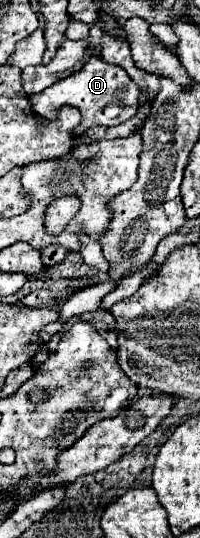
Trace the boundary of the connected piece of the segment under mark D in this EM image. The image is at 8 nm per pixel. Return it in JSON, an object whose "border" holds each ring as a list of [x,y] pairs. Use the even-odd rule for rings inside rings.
{"border":[[[92,56],[90,62],[80,72],[64,80],[58,80],[54,86],[48,86],[46,90],[30,96],[30,104],[34,112],[40,114],[42,118],[56,116],[62,106],[78,108],[82,114],[82,122],[74,130],[74,136],[78,136],[90,126],[118,126],[130,120],[138,110],[138,96],[140,96],[140,90],[136,82],[132,82],[132,78],[126,74],[124,68],[106,64],[100,58]]]}

